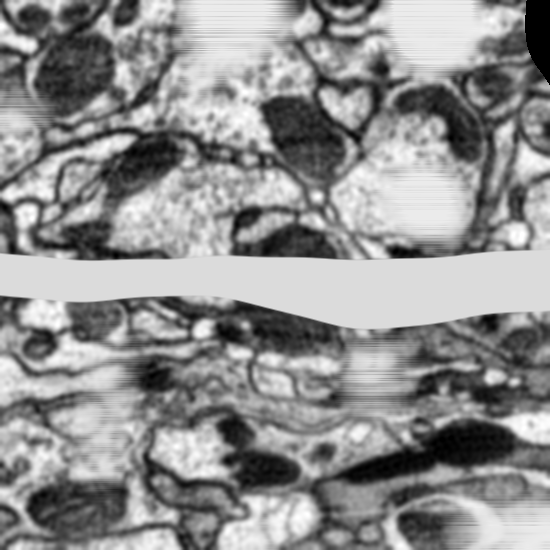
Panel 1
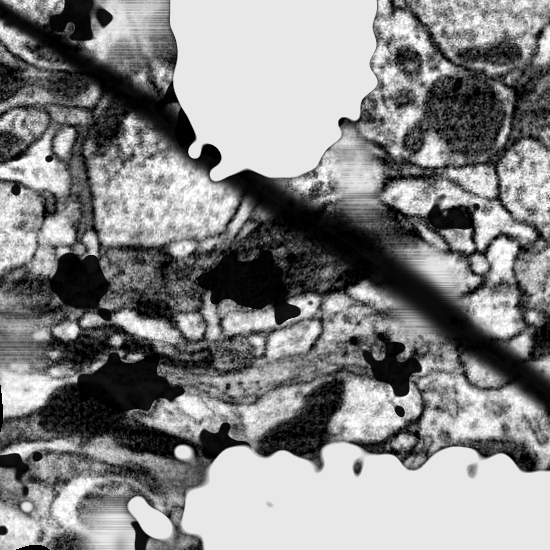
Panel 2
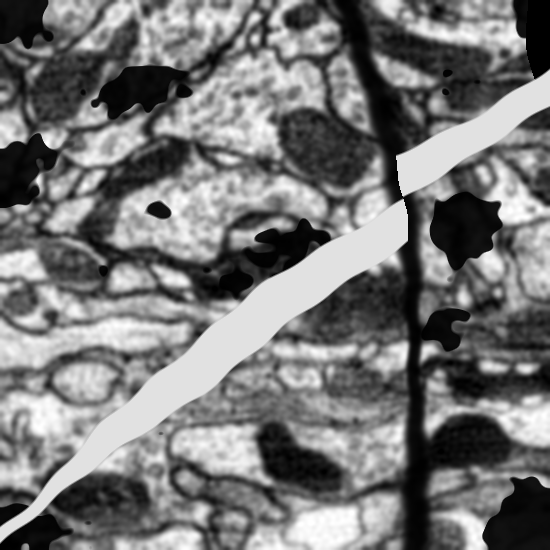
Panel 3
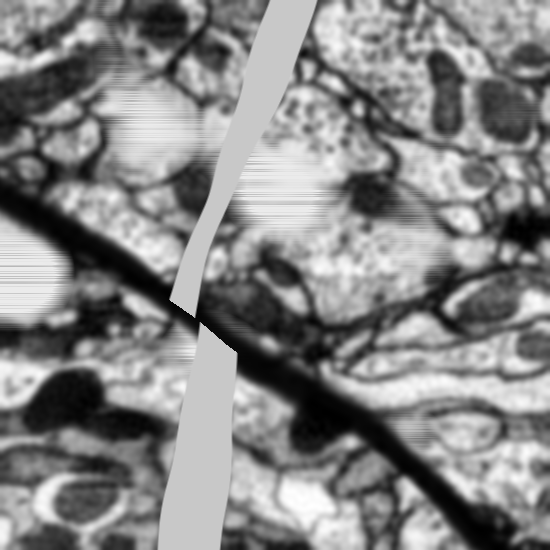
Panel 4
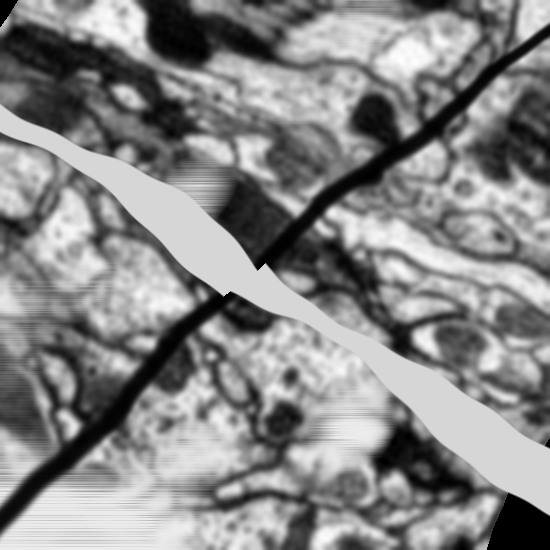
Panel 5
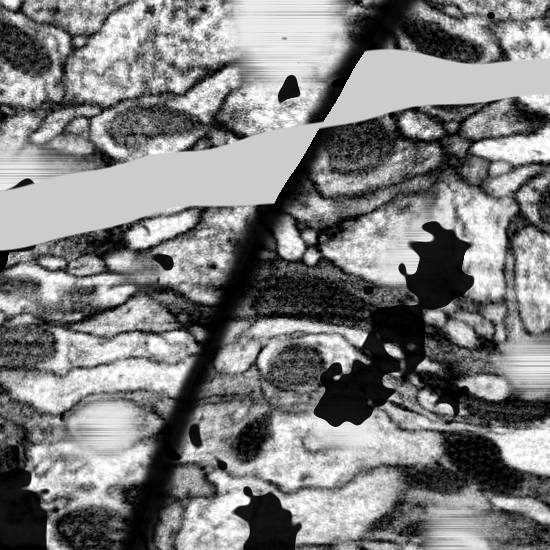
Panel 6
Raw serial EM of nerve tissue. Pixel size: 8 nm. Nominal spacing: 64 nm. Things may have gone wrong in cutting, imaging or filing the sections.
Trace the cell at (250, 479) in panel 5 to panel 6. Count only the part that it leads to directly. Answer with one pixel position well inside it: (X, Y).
(156, 128)

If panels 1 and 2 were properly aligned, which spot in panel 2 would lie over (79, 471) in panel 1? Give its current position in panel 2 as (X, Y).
(490, 425)

